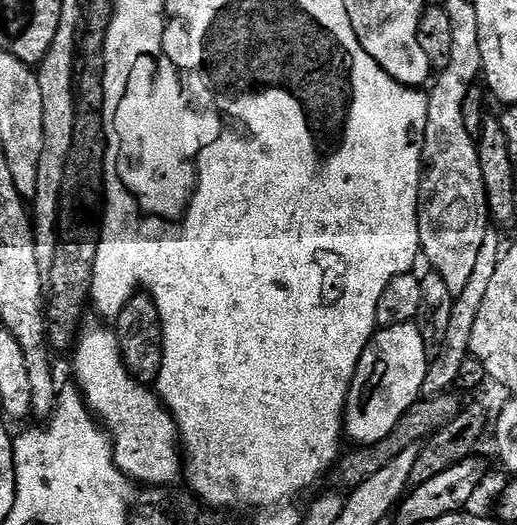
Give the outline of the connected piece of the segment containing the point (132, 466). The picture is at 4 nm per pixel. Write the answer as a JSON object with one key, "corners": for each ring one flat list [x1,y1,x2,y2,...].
{"corners":[[92,327,83,332,76,340,74,356,76,355,75,386,80,388,81,395,88,405,89,411,96,416,112,441,112,452,116,458,118,469,137,484,148,483,149,488,164,489,176,478,182,475,182,451,178,446,176,423,168,408,160,402,159,394,149,389,145,384,132,378,131,373,120,356,120,343,116,339,115,330,104,327]]}

